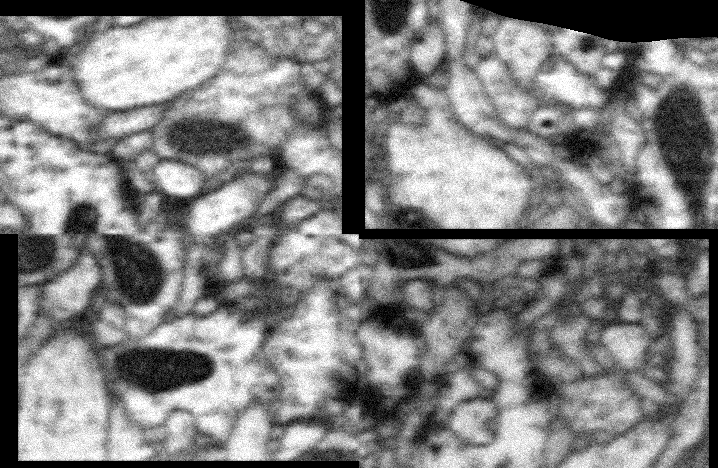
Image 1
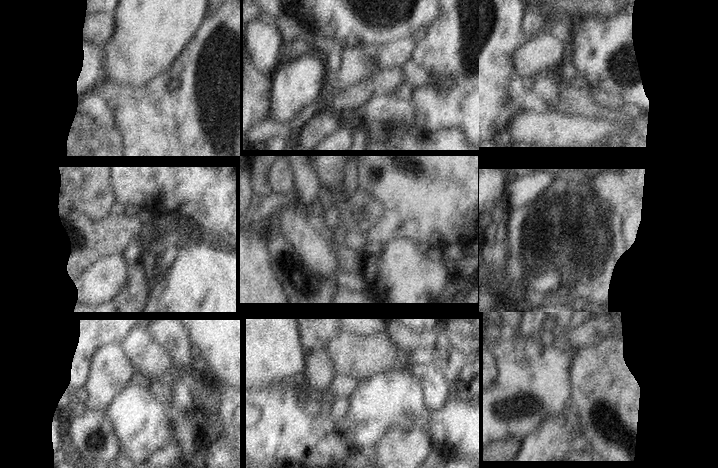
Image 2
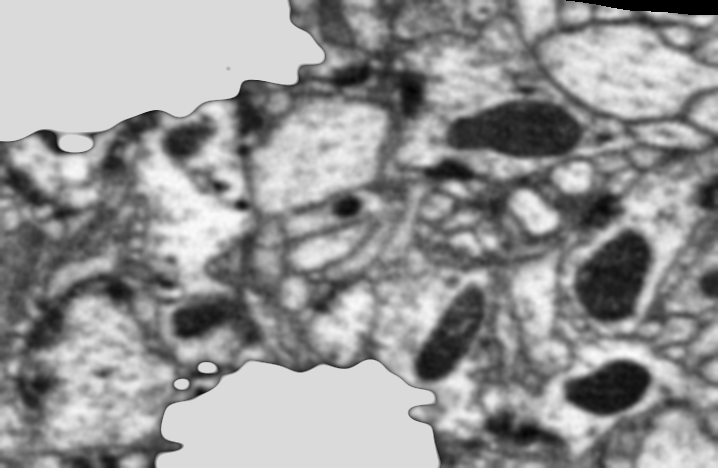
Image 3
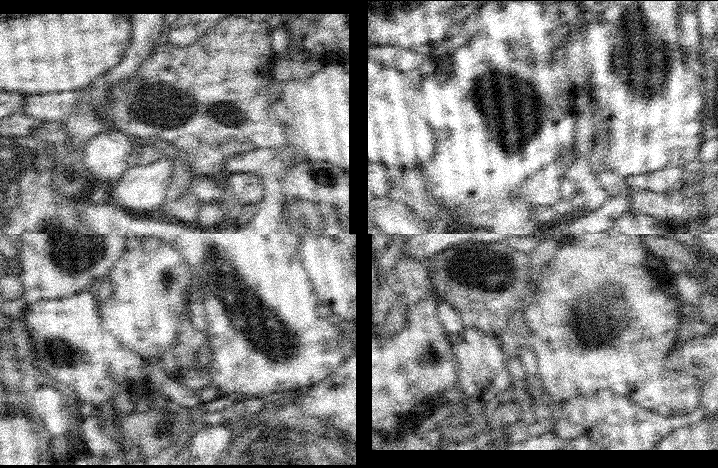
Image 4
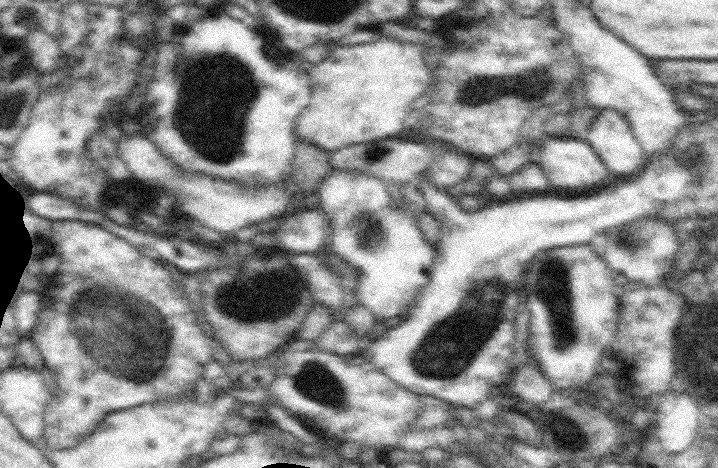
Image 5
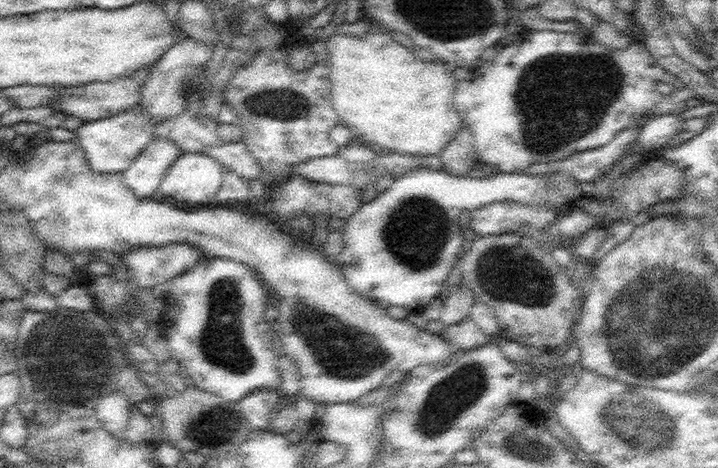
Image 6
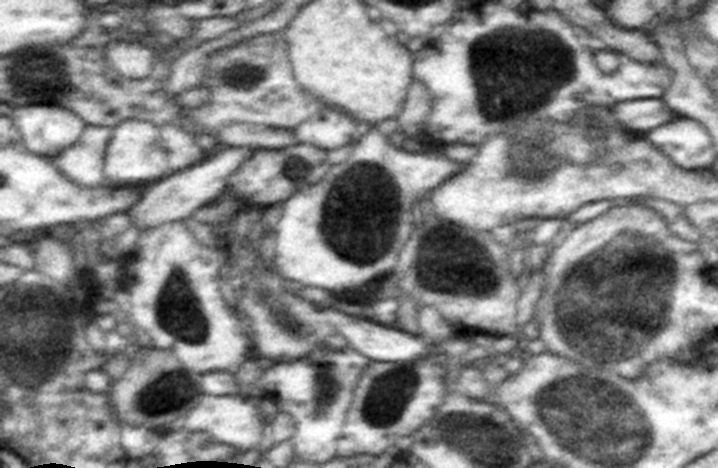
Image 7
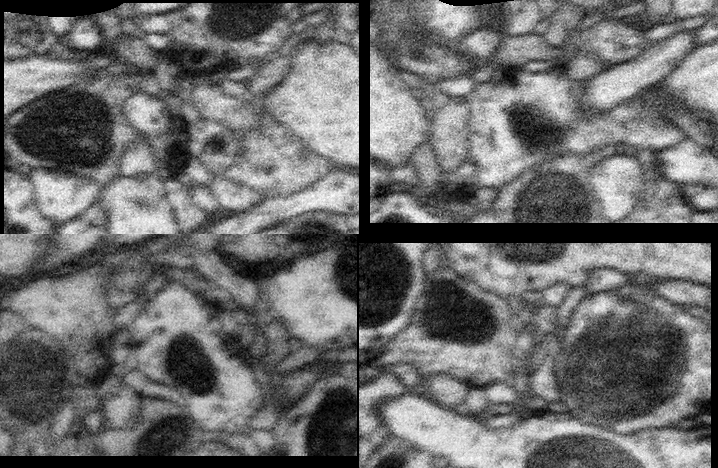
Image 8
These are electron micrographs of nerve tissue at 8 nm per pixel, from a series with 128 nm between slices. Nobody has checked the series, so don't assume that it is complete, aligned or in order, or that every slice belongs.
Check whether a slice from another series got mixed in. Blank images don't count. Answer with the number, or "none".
none

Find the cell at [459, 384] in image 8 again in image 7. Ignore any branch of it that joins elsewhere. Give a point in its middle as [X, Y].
[437, 329]

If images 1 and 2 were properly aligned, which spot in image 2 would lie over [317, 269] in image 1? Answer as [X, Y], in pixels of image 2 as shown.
[354, 170]

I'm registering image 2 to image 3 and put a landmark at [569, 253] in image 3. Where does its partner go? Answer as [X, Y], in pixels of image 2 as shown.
[342, 40]

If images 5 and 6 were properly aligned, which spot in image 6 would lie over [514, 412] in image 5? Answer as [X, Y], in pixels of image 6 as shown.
[270, 415]

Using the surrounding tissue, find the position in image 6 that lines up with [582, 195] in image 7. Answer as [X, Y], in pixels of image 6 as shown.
[614, 208]

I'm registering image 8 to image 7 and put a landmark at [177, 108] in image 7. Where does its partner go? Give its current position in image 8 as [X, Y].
[193, 172]

